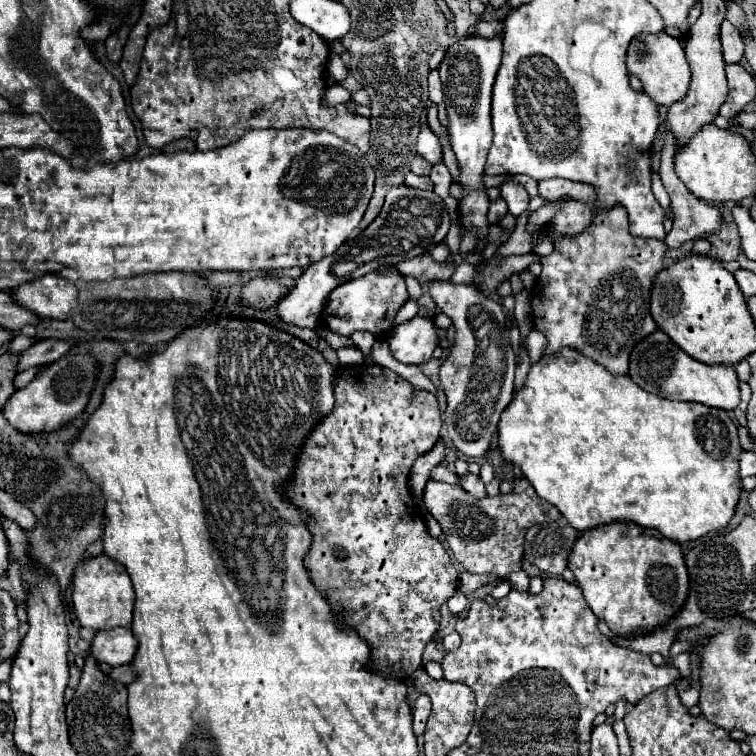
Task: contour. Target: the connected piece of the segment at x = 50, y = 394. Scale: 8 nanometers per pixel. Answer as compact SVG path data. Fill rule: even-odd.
M88 354L64 356L48 366L42 374L38 374L26 388L16 390L8 404L2 408L2 416L20 432L36 434L36 432L52 432L62 424L76 418L88 404L88 394L96 380L96 366Z

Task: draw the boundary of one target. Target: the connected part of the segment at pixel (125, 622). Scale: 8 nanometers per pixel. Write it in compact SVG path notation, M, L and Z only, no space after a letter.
M104 554L96 558L84 558L78 562L78 568L74 568L72 584L74 584L74 590L72 590L74 614L84 628L110 630L114 626L130 626L134 588L122 564L118 564L116 560L110 560Z

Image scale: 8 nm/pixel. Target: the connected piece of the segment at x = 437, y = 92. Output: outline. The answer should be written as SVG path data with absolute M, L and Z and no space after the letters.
M430 70L430 76L428 76L428 92L430 92L430 100L434 104L440 104L442 102L442 82L438 78L438 70Z

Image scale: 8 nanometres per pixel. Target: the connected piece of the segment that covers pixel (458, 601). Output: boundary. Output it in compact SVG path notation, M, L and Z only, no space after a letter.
M456 592L450 600L448 600L448 608L452 614L460 614L468 604L468 598L462 594L462 592Z

